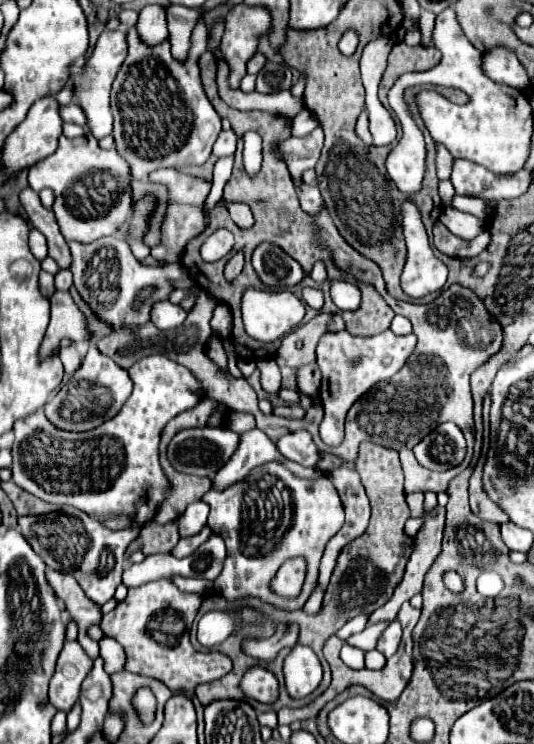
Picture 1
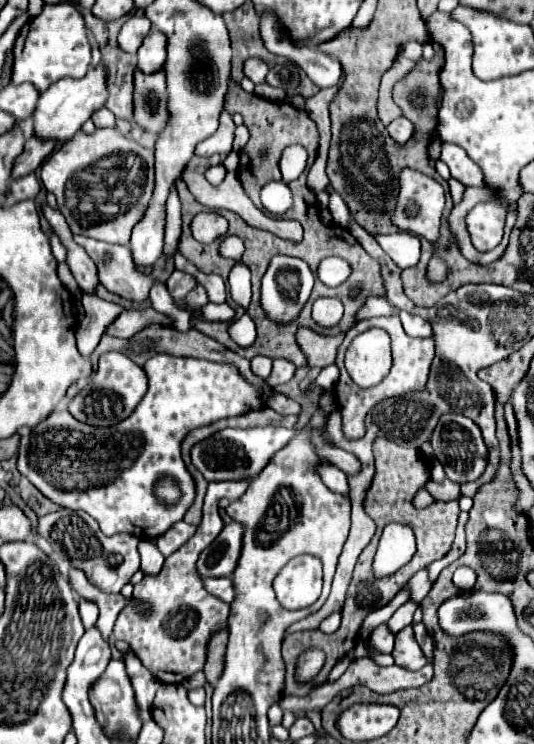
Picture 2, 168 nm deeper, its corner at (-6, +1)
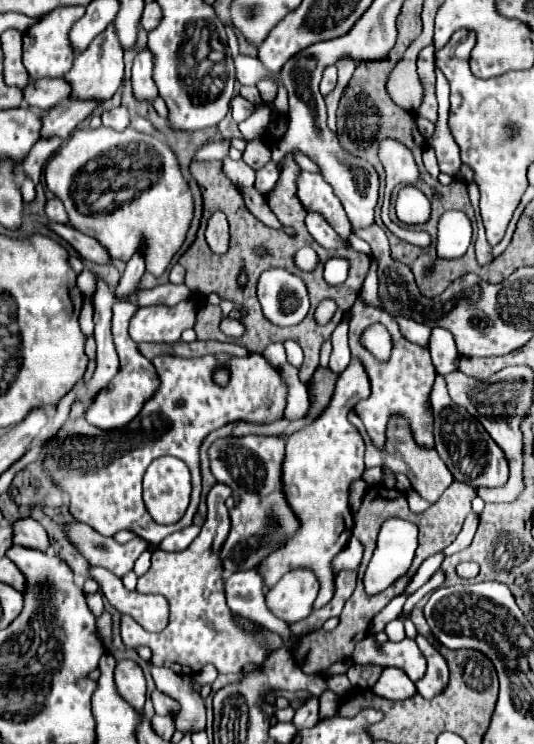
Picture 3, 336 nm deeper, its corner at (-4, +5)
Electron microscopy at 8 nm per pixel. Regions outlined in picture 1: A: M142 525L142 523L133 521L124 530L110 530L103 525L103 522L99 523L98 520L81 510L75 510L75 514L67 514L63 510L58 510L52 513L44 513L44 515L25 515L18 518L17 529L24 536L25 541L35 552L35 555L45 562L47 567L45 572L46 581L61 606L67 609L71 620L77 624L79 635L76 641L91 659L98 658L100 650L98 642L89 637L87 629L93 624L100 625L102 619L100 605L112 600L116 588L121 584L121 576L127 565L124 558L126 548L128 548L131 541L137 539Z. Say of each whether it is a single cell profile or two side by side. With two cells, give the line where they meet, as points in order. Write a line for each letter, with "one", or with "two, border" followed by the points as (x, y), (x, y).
A: two, border (47, 569), (51, 568), (70, 574), (82, 591), (99, 605)

